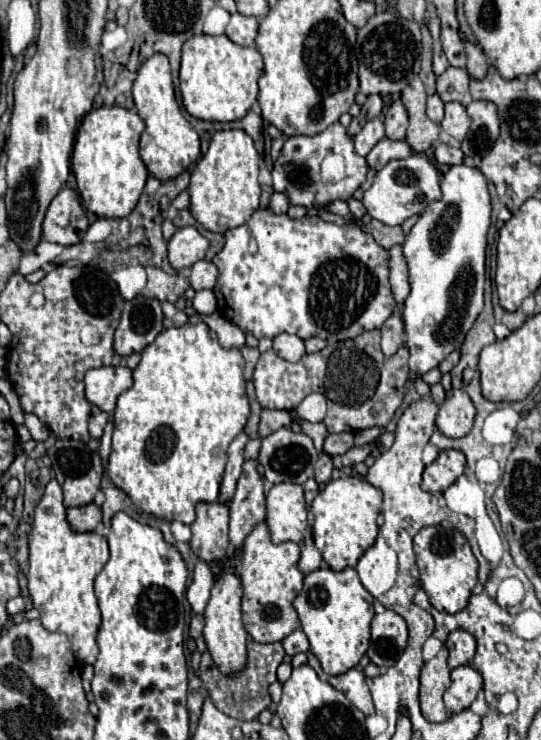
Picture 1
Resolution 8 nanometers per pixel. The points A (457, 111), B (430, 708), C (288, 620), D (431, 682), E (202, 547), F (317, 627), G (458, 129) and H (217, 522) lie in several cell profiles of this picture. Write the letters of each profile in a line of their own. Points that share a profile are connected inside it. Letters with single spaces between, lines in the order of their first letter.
A G
B D
C
E H
F

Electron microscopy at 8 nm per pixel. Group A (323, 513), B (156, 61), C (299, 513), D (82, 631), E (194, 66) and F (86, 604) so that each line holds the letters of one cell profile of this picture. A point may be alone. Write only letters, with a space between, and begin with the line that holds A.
A
B
C
D F
E

